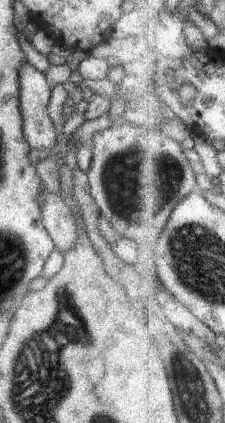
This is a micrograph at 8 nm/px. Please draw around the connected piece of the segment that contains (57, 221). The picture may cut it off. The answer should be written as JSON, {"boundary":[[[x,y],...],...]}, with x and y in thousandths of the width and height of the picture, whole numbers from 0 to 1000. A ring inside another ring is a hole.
{"boundary":[[[200,444],[178,454],[178,515],[253,591],[280,600],[320,591],[347,572],[333,515],[258,456],[222,456]]]}

